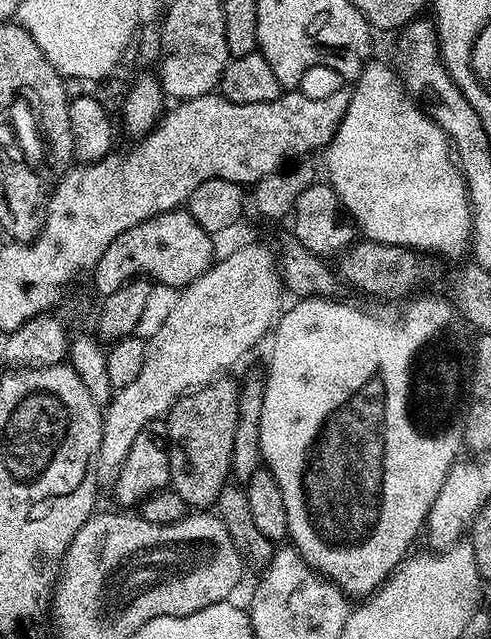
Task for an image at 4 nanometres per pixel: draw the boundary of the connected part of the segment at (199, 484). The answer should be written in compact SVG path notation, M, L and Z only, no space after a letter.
M230 379L213 381L182 396L165 417L167 437L171 440L167 465L171 468L170 488L188 507L203 511L218 502L231 477L233 435L239 422L239 391Z

